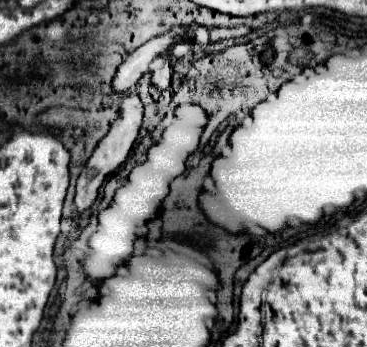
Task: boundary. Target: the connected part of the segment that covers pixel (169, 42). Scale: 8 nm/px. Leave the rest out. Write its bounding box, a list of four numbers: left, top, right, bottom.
[113,27,189,95]

